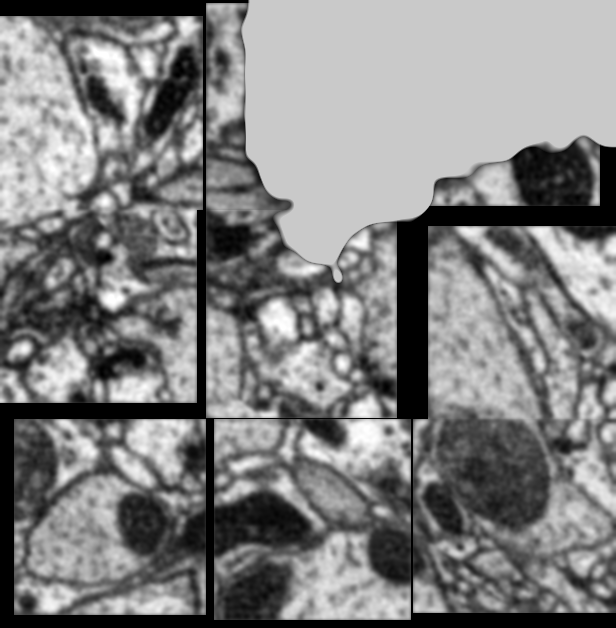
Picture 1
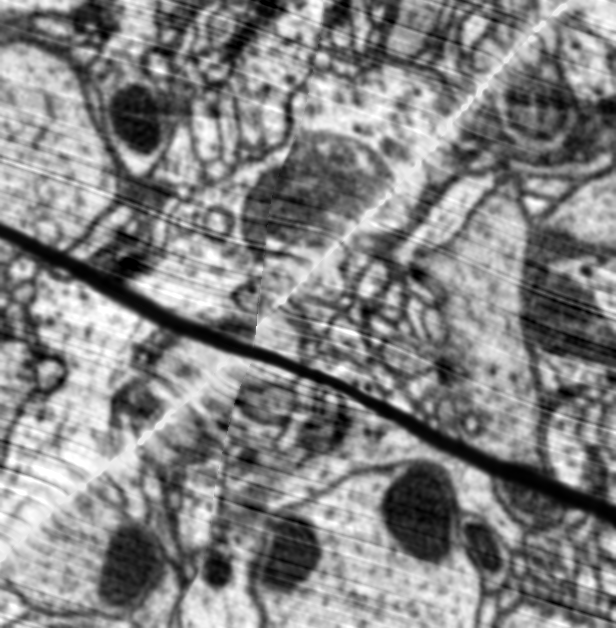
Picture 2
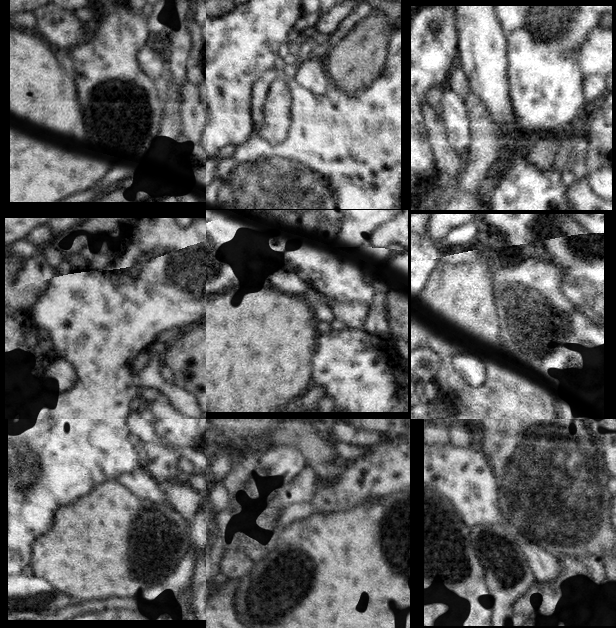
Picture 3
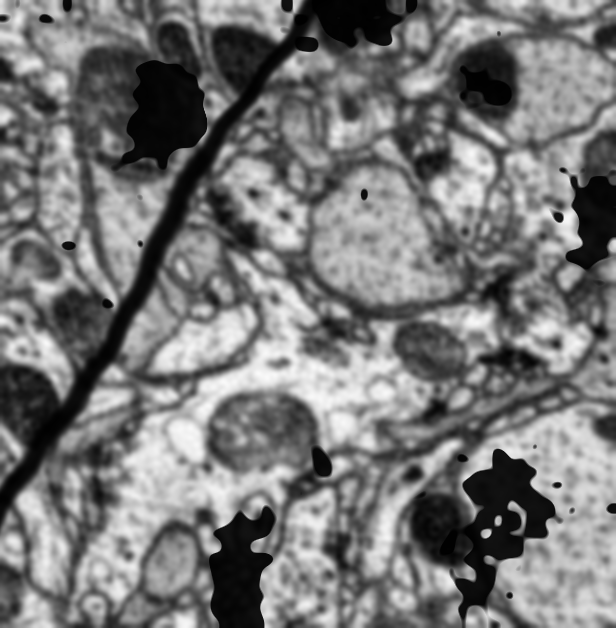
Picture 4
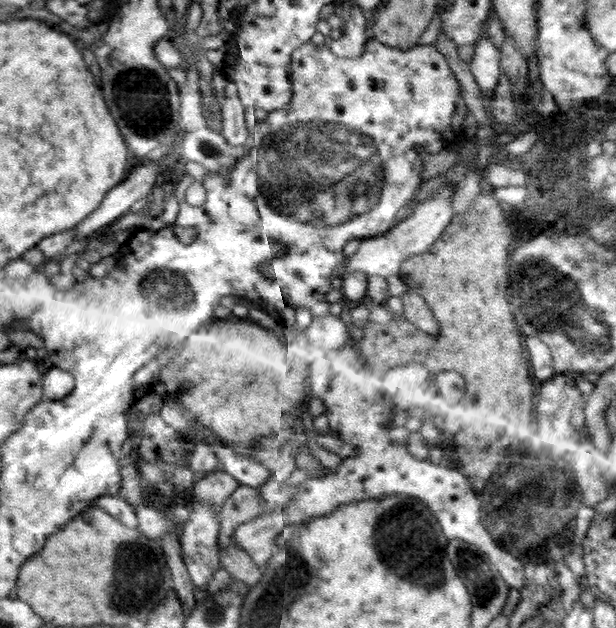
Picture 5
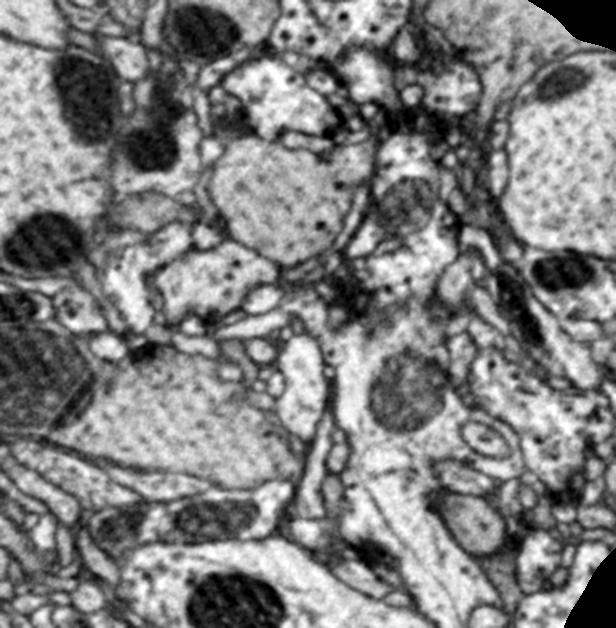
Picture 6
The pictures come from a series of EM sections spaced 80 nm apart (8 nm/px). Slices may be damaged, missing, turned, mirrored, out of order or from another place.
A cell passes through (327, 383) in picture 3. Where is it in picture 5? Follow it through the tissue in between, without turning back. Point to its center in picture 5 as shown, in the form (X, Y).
(360, 406)

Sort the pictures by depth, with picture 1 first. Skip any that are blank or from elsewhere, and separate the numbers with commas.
1, 6, 4, 3, 5, 2

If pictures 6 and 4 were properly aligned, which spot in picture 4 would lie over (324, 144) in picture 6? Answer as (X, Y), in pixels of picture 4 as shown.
(445, 248)

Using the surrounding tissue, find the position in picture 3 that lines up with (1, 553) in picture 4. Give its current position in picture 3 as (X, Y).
(533, 58)

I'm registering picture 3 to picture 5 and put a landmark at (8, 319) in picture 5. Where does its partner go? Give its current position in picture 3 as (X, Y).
(16, 308)

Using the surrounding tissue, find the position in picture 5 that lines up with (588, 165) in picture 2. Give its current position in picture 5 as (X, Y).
(572, 161)

